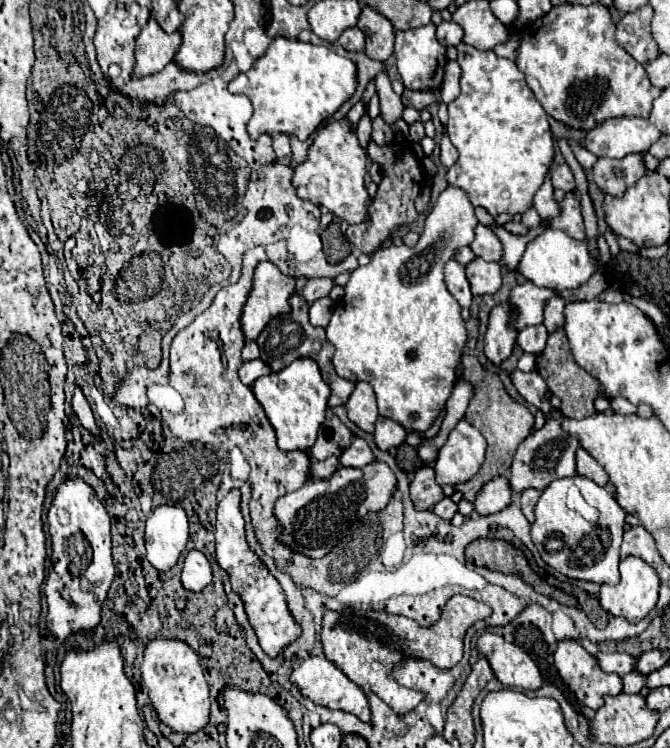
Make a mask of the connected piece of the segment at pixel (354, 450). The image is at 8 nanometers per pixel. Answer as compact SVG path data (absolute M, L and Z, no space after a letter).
M356 438L352 442L352 446L340 456L340 464L342 466L354 466L354 468L364 468L366 464L374 462L374 454L372 454L372 448L368 446L366 440L362 438Z

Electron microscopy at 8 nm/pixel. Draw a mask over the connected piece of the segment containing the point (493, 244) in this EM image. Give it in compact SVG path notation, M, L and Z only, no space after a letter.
M482 224L476 226L476 240L472 242L470 248L474 250L476 256L480 256L488 262L500 262L502 260L502 244L500 244L498 236Z

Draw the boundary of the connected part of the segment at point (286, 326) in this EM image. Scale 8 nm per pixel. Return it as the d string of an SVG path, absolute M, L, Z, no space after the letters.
M294 294L290 298L290 306L292 310L288 314L280 314L276 318L272 318L268 322L268 326L262 330L262 334L258 336L258 346L260 346L260 352L262 352L262 360L272 368L272 370L282 370L286 368L290 362L294 362L296 358L314 358L320 366L320 372L324 376L324 380L330 384L332 388L332 396L330 396L330 406L340 406L340 404L346 404L348 396L352 394L354 390L354 382L352 380L344 380L340 376L336 376L334 372L334 366L332 366L332 354L334 354L334 346L326 340L326 330L324 328L318 328L318 326L312 326L310 320L308 320L308 302L300 296L300 294Z

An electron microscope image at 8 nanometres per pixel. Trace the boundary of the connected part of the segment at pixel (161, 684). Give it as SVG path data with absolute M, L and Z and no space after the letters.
M154 638L148 642L142 660L142 682L158 712L158 718L176 732L198 732L210 718L210 690L200 668L198 654L178 638Z

